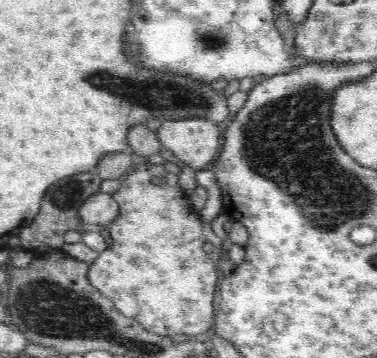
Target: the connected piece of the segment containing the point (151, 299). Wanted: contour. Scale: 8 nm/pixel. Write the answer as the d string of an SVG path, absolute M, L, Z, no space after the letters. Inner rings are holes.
M142 162L120 178L118 190L111 195L118 203L119 211L116 218L104 227L113 243L89 265L87 277L91 286L111 300L120 314L133 318L148 332L170 337L186 334L191 338L197 334L210 334L216 313L214 292L222 276L215 255L202 249L206 242L202 224L198 212L190 205L188 195L179 186L179 176L166 171L162 165ZM156 176L165 178L165 183L154 185L151 180Z

